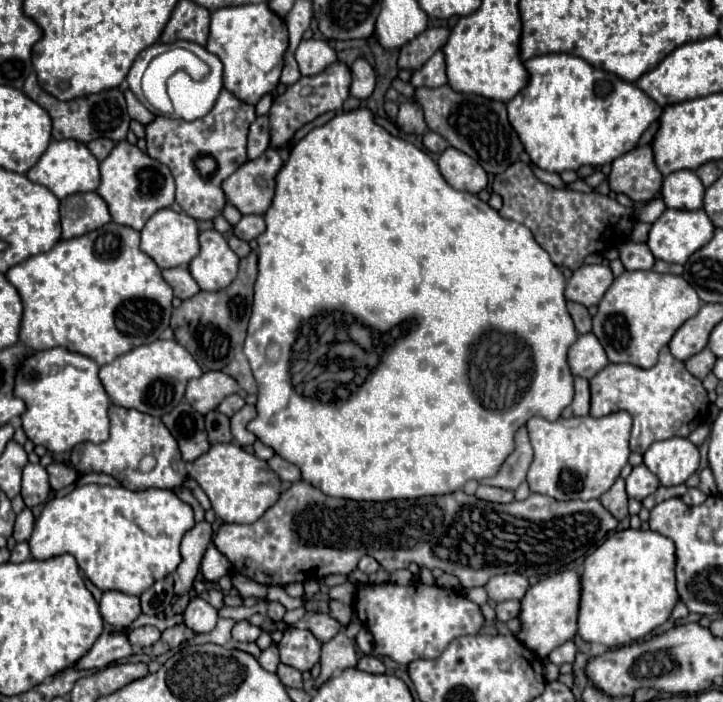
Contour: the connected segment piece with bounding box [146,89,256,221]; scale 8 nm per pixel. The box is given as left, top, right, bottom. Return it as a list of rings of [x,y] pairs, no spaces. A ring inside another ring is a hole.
[[[222,89],[212,111],[196,119],[192,123],[182,119],[156,117],[150,125],[146,125],[146,143],[148,155],[160,163],[164,163],[176,181],[176,203],[182,211],[194,219],[214,219],[222,213],[226,205],[226,195],[222,191],[222,181],[230,177],[246,157],[246,135],[250,123],[256,119],[254,107],[238,101],[230,91]],[[200,157],[212,157],[216,161],[216,169],[210,175],[202,175],[196,161]]]

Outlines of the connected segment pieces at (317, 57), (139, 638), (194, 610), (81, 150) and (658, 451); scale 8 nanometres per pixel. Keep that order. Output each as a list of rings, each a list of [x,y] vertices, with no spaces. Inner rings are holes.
[[[310,39],[302,41],[296,49],[296,61],[300,65],[302,75],[318,75],[328,65],[338,61],[336,51],[324,39]]]
[[[144,625],[144,627],[138,627],[134,631],[128,633],[130,637],[130,643],[134,647],[148,647],[148,645],[154,645],[158,639],[160,639],[160,631],[156,627],[150,627],[150,625]]]
[[[194,597],[188,607],[184,609],[184,623],[194,631],[194,633],[208,633],[214,629],[218,621],[218,611],[204,599]]]
[[[62,139],[62,141],[52,141],[50,147],[46,149],[46,153],[40,157],[40,161],[26,175],[30,181],[48,187],[58,199],[64,199],[72,193],[96,191],[100,185],[98,165],[100,165],[98,159],[90,153],[90,149],[86,145],[82,145],[80,141]]]
[[[686,437],[656,441],[644,453],[644,465],[666,487],[684,483],[692,473],[696,473],[698,463],[700,463],[698,447],[690,443]]]

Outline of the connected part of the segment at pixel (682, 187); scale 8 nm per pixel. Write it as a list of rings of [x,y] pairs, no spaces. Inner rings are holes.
[[[674,171],[662,183],[662,197],[672,209],[702,209],[704,185],[694,171]]]

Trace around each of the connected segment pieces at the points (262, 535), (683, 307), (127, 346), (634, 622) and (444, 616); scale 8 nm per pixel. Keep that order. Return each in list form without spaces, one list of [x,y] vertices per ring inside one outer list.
[[[298,481],[294,483],[288,491],[282,493],[282,497],[278,499],[278,503],[274,507],[270,507],[256,523],[250,523],[250,525],[236,525],[236,523],[226,523],[218,529],[218,533],[214,535],[214,545],[216,549],[228,557],[228,561],[232,563],[232,571],[234,573],[242,573],[250,579],[254,579],[256,583],[260,585],[288,585],[288,583],[304,583],[308,579],[324,579],[326,575],[346,575],[350,573],[352,569],[356,569],[358,561],[364,557],[364,555],[370,555],[374,557],[382,569],[386,571],[396,571],[396,569],[404,569],[408,567],[410,563],[418,563],[420,567],[426,567],[426,569],[442,569],[446,573],[452,573],[460,579],[460,583],[470,589],[470,587],[484,587],[486,581],[498,573],[522,573],[524,577],[540,577],[540,575],[552,575],[552,573],[558,573],[560,569],[564,569],[568,563],[576,561],[578,557],[584,557],[588,555],[592,549],[596,549],[606,537],[608,533],[612,533],[614,529],[618,527],[618,521],[610,515],[608,509],[604,509],[604,505],[598,501],[598,499],[590,499],[590,501],[554,501],[552,497],[546,497],[546,495],[540,495],[540,493],[530,493],[528,499],[524,501],[512,501],[512,503],[506,503],[506,505],[500,505],[500,503],[488,503],[488,501],[480,501],[472,495],[466,495],[464,491],[454,491],[454,493],[448,493],[448,495],[440,495],[440,497],[420,497],[420,499],[410,499],[410,501],[384,501],[382,505],[380,503],[358,503],[358,501],[350,501],[350,499],[334,499],[334,497],[328,497],[324,495],[320,489],[312,487],[310,483],[306,481]]]
[[[624,271],[602,297],[592,333],[602,343],[610,363],[632,363],[650,369],[656,365],[660,349],[698,309],[700,297],[684,277],[656,271]]]
[[[114,221],[82,237],[58,241],[50,251],[10,267],[6,277],[18,289],[18,295],[24,305],[20,341],[34,351],[66,347],[70,351],[94,359],[98,365],[106,365],[134,347],[152,343],[154,319],[156,339],[170,325],[174,299],[172,287],[164,281],[162,269],[154,263],[154,259],[140,251],[140,233],[132,227],[124,227]]]
[[[616,531],[584,561],[578,635],[604,647],[642,641],[670,619],[678,599],[674,543],[654,531]]]
[[[364,585],[356,591],[356,615],[374,635],[374,653],[390,657],[400,665],[416,659],[438,659],[452,639],[476,635],[484,625],[480,605],[472,603],[464,593],[438,585]]]

